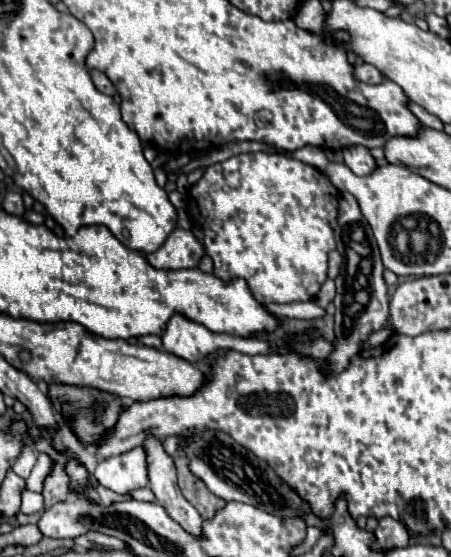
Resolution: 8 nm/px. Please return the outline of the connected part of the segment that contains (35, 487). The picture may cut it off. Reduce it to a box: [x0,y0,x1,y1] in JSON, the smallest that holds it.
[27,452,53,492]

